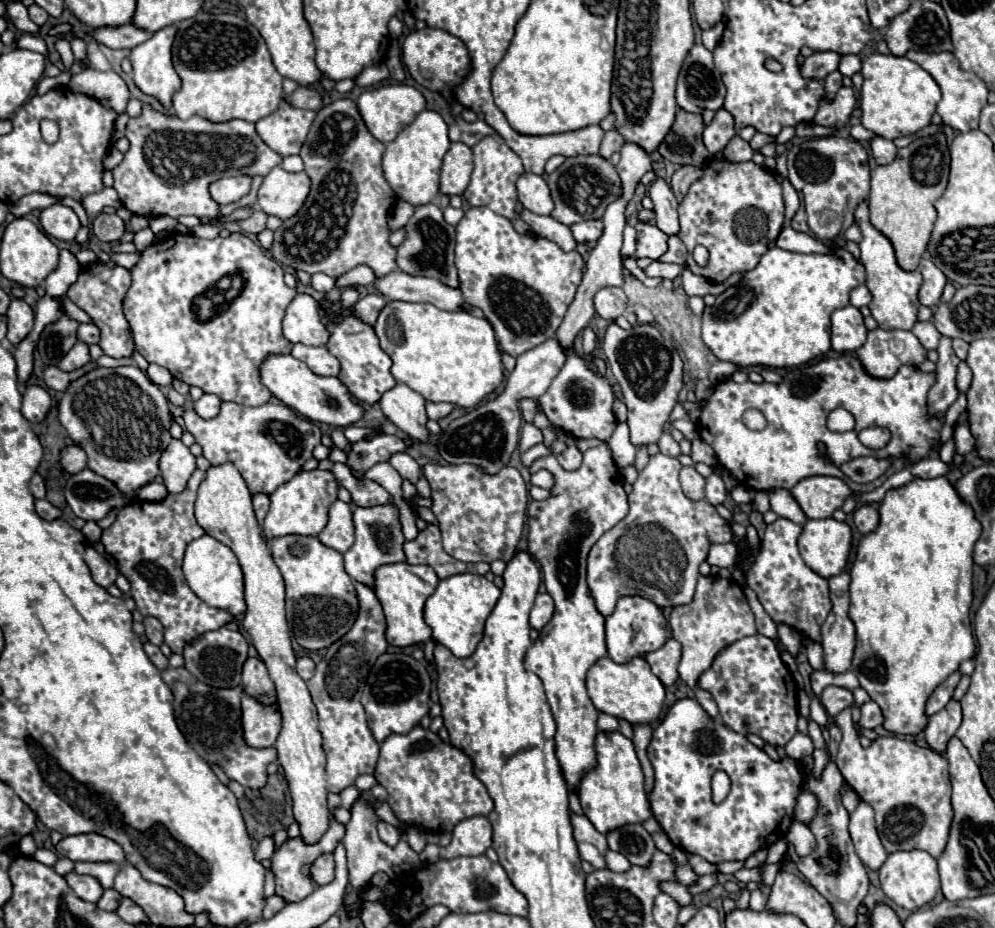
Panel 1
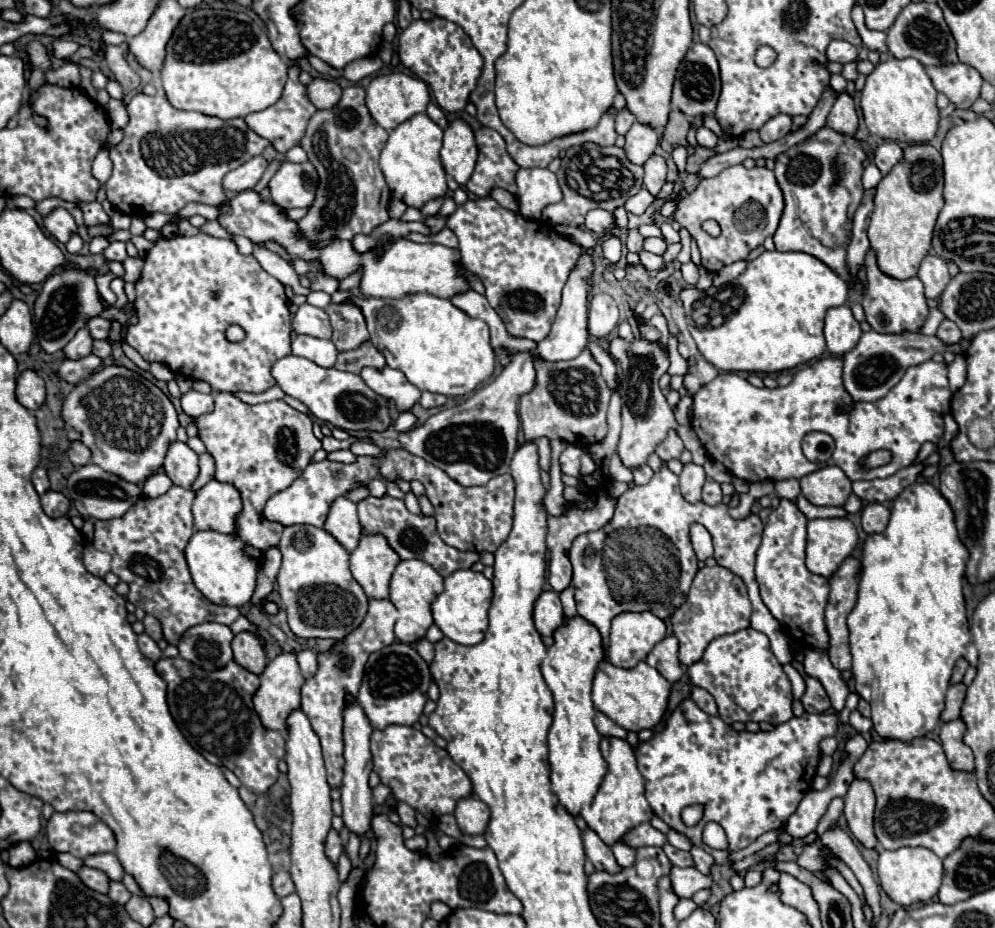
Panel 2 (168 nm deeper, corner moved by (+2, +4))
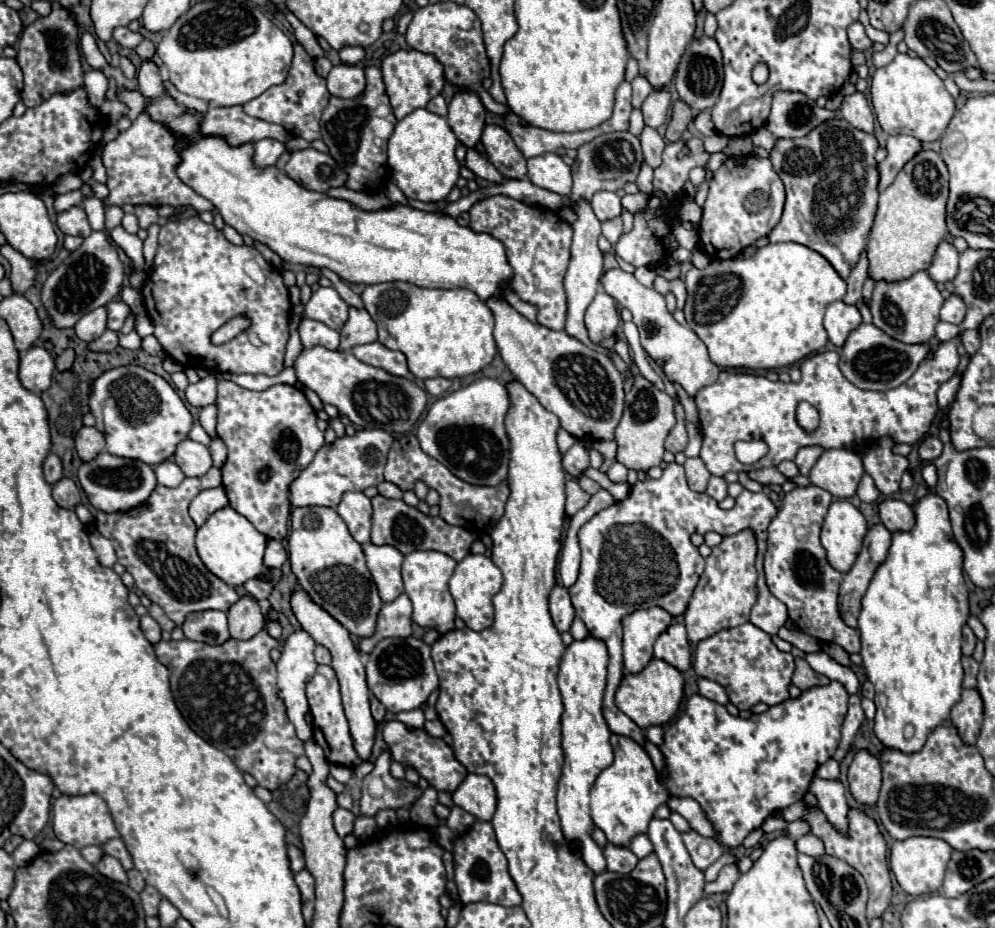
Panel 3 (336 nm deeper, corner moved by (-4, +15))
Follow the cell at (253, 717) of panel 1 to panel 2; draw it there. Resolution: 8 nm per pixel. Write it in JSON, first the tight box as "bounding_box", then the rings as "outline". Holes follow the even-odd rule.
{"bounding_box":[252,652,304,732],"outline":[[[282,652],[266,666],[266,670],[260,676],[260,686],[252,698],[254,710],[260,716],[260,722],[264,728],[284,732],[284,720],[286,720],[288,712],[300,708],[300,684],[302,682],[304,682],[304,678],[302,678],[302,672],[296,664],[296,654]]]}

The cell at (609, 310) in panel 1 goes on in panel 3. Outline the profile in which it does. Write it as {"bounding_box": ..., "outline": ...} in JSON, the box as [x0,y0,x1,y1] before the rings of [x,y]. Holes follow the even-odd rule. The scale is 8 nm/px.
{"bounding_box":[584,291,620,343],"outline":[[[598,291],[594,301],[586,309],[584,321],[586,321],[588,337],[592,343],[600,343],[600,341],[608,339],[620,323],[620,315],[616,311],[616,301],[608,293]]]}

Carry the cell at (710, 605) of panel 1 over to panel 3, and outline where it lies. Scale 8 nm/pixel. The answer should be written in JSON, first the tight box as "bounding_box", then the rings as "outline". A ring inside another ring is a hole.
{"bounding_box":[684,529,758,643],"outline":[[[744,529],[736,535],[722,537],[718,547],[712,547],[712,555],[706,559],[706,569],[690,597],[684,613],[684,625],[692,643],[698,643],[722,629],[738,627],[750,621],[750,609],[758,599],[756,589],[756,539],[752,529]]]}

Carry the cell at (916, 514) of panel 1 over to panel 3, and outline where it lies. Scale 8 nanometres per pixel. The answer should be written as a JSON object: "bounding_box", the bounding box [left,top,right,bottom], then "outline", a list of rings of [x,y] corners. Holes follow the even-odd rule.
{"bounding_box":[858,493,968,753],"outline":[[[928,493],[914,505],[916,525],[910,531],[894,533],[886,561],[874,573],[862,599],[858,629],[862,635],[862,659],[868,679],[876,687],[874,733],[886,749],[916,753],[924,747],[928,735],[942,725],[950,709],[962,695],[962,625],[968,619],[968,589],[962,575],[962,549],[952,541],[952,529],[946,503]]]}

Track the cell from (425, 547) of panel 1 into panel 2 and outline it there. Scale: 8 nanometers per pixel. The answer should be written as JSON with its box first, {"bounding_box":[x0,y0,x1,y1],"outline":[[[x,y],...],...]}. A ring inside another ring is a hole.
{"bounding_box":[358,494,480,576],"outline":[[[384,494],[380,498],[368,496],[368,498],[360,500],[358,502],[358,516],[360,516],[362,528],[366,534],[384,534],[388,544],[398,552],[398,556],[402,560],[410,560],[410,558],[420,560],[422,558],[440,576],[448,576],[448,574],[462,570],[462,568],[472,568],[472,564],[476,564],[480,560],[480,556],[476,552],[460,552],[456,548],[446,546],[438,536],[436,520],[432,516],[410,514],[404,500],[390,498],[388,494]]]}

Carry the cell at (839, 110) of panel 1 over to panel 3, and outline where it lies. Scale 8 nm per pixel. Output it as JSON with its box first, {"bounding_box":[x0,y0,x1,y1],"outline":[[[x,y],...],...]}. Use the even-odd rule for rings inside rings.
{"bounding_box":[840,93,874,133],"outline":[[[854,93],[854,95],[844,97],[840,113],[856,129],[866,131],[866,133],[874,131],[874,117],[872,117],[868,101],[866,101],[866,97],[862,93]]]}

